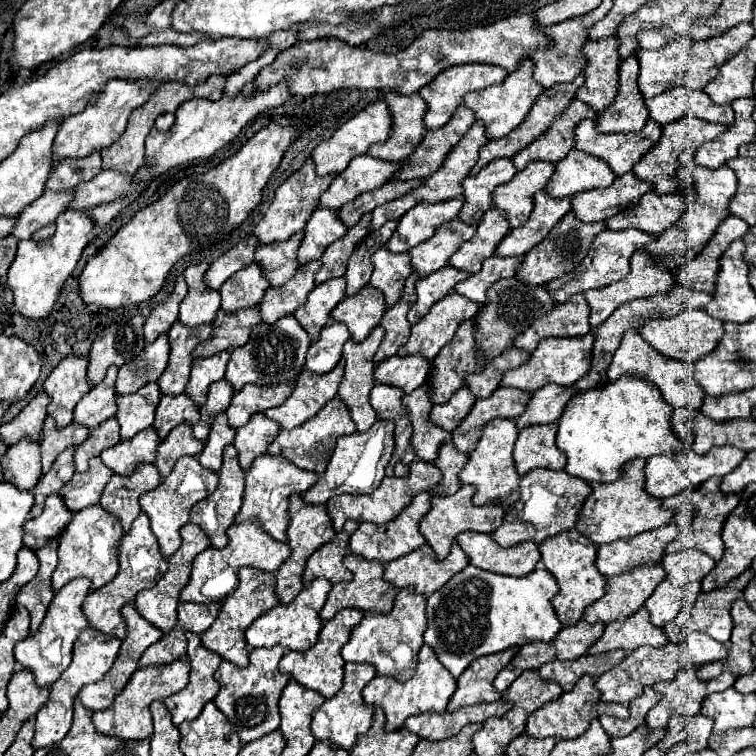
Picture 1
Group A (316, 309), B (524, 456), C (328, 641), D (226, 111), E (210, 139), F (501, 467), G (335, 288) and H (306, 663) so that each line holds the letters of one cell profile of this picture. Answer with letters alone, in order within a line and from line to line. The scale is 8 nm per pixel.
A G
B
C H
D E
F

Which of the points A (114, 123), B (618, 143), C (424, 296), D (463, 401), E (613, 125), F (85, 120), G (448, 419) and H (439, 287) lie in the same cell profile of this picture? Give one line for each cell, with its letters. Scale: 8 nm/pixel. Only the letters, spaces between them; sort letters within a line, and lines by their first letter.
A F
B
C H
D G
E

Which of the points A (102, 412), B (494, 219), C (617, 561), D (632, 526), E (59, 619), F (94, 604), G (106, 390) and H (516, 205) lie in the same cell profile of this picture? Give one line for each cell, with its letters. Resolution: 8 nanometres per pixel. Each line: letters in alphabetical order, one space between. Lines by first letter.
A G
B
C
D
E
F
H

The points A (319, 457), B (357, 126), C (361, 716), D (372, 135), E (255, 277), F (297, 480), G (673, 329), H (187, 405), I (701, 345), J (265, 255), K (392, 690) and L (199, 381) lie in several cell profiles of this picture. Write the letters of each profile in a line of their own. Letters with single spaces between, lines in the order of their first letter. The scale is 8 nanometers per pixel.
A
B D
C
E
F
G I
H
J
K
L

